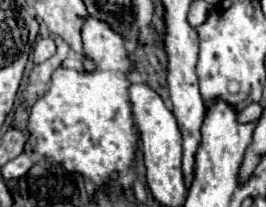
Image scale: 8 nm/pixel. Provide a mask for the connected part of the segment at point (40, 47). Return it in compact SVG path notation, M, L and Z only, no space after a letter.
M45 38L45 40L39 40L37 42L37 46L35 46L35 56L33 56L33 60L35 60L35 64L41 64L41 62L45 62L45 60L49 60L53 54L55 54L55 42L53 42L53 38Z

